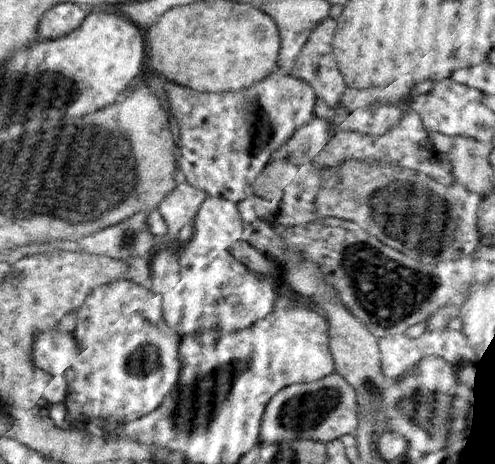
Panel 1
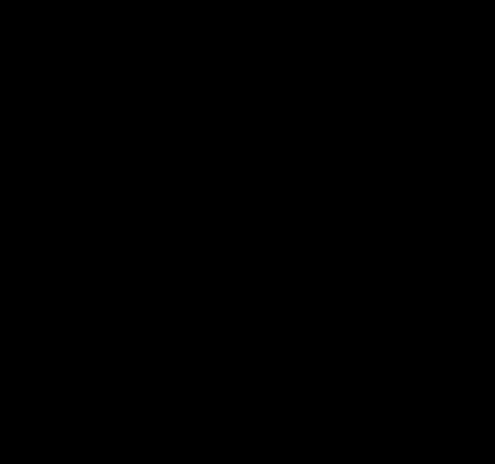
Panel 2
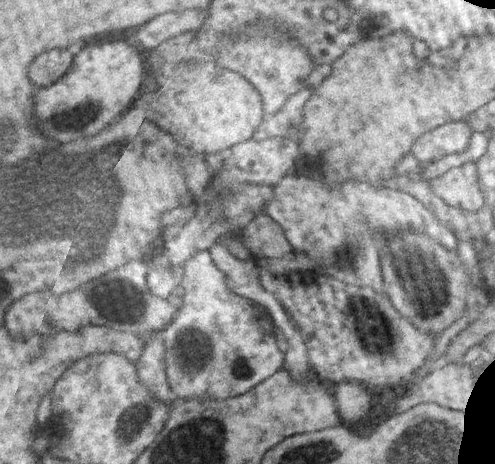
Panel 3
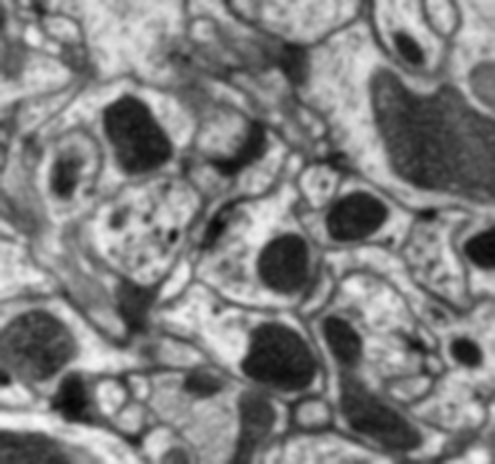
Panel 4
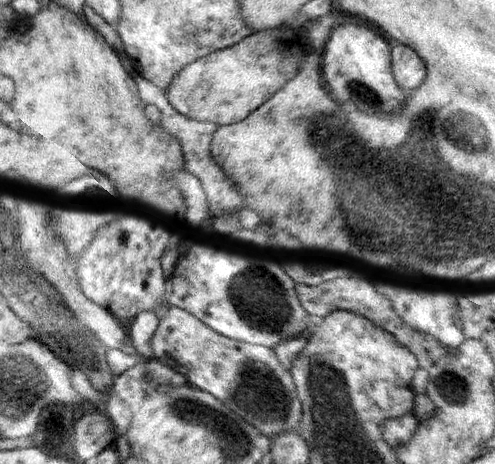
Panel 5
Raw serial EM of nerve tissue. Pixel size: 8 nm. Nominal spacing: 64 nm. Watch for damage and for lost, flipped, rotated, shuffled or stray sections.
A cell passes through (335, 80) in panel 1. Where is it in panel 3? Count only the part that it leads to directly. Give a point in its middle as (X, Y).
(286, 123)

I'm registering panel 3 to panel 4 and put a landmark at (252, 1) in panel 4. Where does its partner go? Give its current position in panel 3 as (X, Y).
(250, 115)

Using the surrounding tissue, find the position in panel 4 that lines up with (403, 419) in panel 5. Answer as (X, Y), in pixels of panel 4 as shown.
(424, 383)

